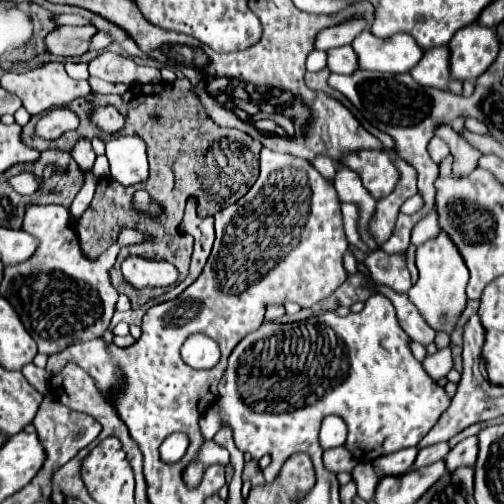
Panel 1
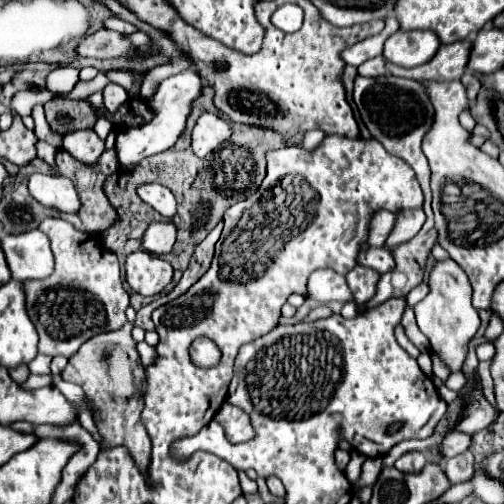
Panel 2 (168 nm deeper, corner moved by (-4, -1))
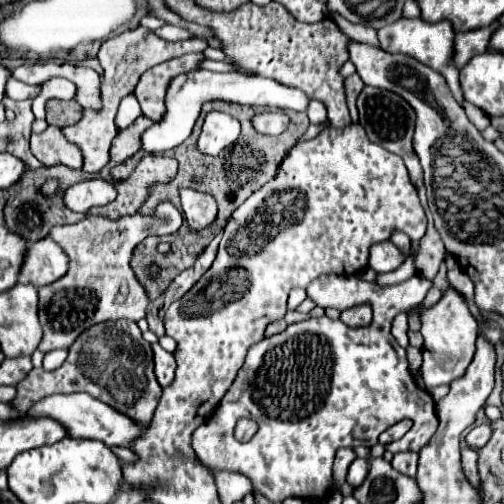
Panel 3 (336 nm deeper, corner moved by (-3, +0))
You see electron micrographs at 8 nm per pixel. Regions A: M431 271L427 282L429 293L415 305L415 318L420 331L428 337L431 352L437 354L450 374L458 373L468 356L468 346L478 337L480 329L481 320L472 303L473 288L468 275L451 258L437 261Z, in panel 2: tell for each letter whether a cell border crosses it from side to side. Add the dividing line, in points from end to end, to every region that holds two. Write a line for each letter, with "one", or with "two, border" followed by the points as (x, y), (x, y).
A: one

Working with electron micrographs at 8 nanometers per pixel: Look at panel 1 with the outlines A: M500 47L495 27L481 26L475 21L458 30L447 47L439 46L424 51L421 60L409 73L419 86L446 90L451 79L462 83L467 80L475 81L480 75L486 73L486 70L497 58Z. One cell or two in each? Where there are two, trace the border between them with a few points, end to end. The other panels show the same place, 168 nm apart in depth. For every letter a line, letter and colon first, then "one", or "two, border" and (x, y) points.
A: two, border (447, 47), (448, 68), (451, 78)

